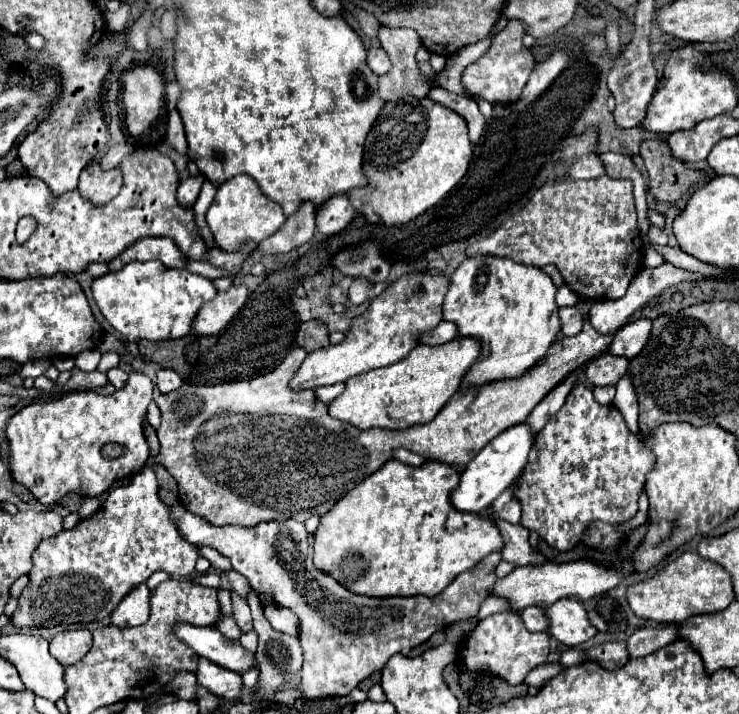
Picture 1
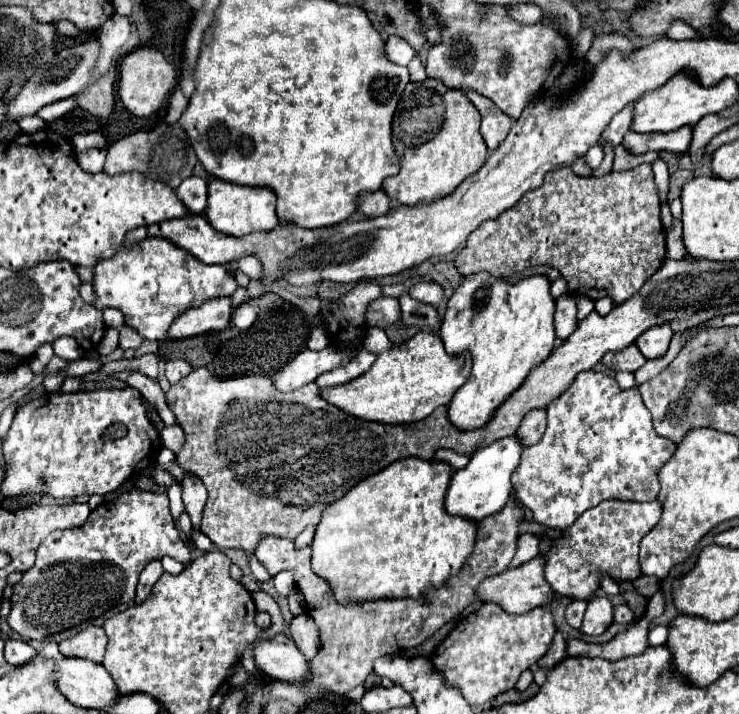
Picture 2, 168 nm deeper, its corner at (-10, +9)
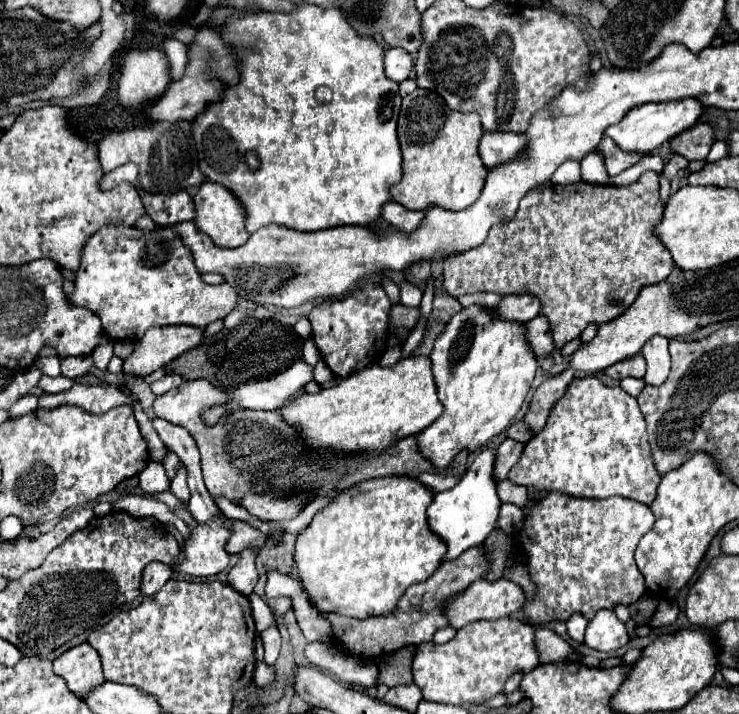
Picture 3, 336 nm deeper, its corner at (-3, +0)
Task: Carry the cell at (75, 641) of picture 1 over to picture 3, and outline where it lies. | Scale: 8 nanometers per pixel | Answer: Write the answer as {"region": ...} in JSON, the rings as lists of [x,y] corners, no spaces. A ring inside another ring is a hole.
{"region":[[[87,642],[61,654],[53,662],[53,670],[79,698],[85,698],[93,688],[105,684],[99,654]]]}

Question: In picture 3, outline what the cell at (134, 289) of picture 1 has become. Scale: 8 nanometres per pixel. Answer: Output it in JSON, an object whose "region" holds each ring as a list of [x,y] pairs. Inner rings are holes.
{"region":[[[103,226],[85,242],[73,284],[73,292],[67,296],[69,304],[97,314],[111,340],[137,342],[151,326],[187,324],[205,328],[237,306],[233,286],[225,282],[219,286],[205,284],[181,236],[159,226],[151,232],[135,226]]]}

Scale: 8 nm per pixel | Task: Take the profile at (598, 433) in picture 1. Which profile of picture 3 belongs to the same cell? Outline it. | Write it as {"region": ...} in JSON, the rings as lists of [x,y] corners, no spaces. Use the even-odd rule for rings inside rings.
{"region":[[[595,376],[573,380],[567,394],[551,410],[545,428],[525,444],[521,458],[511,468],[507,478],[515,484],[535,488],[541,492],[561,490],[561,492],[567,492],[579,498],[581,496],[583,498],[607,498],[607,496],[617,494],[617,496],[637,500],[647,506],[655,500],[657,486],[661,482],[661,476],[657,474],[653,460],[651,460],[645,420],[637,406],[637,400],[629,396],[627,392],[623,392],[621,388],[611,388],[611,386],[601,384]]]}

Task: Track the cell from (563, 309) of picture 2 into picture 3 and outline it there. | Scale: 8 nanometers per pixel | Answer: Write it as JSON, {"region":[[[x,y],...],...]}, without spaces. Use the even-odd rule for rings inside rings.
{"region":[[[543,316],[527,320],[525,324],[525,338],[535,356],[547,356],[553,352],[553,338],[549,330],[549,322]]]}

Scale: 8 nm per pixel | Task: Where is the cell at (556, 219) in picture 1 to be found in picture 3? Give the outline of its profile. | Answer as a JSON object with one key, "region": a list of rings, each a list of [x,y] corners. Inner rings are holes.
{"region":[[[645,172],[629,186],[595,186],[577,182],[569,186],[549,186],[545,192],[533,190],[523,198],[511,222],[499,222],[483,246],[445,260],[443,286],[453,298],[467,292],[519,292],[541,300],[541,312],[553,332],[555,350],[581,336],[589,326],[601,326],[621,316],[637,298],[639,290],[663,282],[675,268],[669,250],[655,238],[655,224],[661,218],[663,202],[659,196],[659,174]]]}

